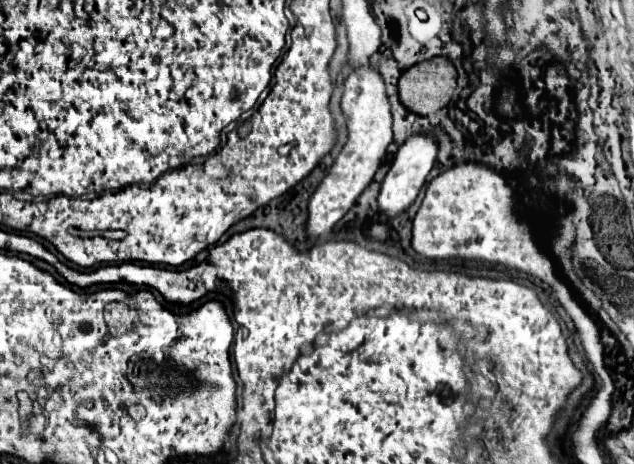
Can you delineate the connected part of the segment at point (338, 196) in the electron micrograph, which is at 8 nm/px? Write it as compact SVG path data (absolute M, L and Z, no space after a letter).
M365 64L347 76L341 106L347 116L349 140L309 200L307 236L325 236L331 232L333 224L345 216L345 212L355 204L359 194L369 186L371 178L381 166L381 158L385 156L387 146L393 140L391 104L385 92L385 82L381 78L381 72L371 64Z

